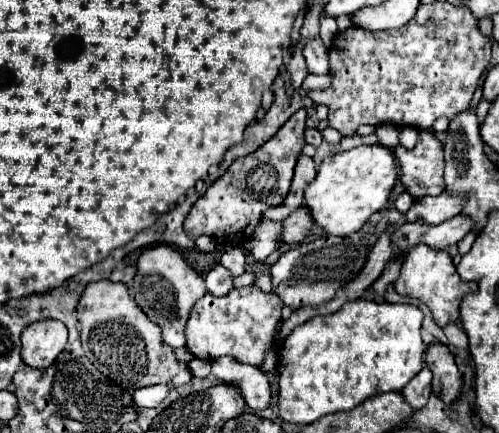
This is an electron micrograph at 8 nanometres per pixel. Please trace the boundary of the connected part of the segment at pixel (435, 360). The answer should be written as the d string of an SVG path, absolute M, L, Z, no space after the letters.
M433 342L427 348L425 364L429 366L429 370L433 374L437 374L437 378L441 382L441 398L447 404L453 404L461 396L461 386L463 386L463 376L457 368L453 352L445 344Z

